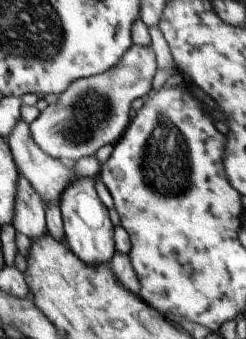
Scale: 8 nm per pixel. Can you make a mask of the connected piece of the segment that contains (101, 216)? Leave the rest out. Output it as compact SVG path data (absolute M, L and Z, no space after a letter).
M80 177L72 179L66 188L63 188L59 200L63 229L66 242L82 262L89 265L109 263L115 250L115 227L109 217L109 210L103 205L95 189L95 179L92 177Z

